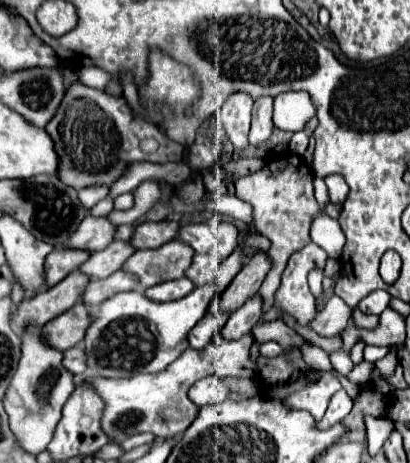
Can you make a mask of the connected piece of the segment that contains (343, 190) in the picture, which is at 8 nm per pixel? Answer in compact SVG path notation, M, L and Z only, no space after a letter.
M339 174L325 176L325 184L327 184L327 188L329 188L331 202L339 202L339 204L341 204L341 202L345 202L349 188L347 188L347 184L345 184L343 176L339 176Z

